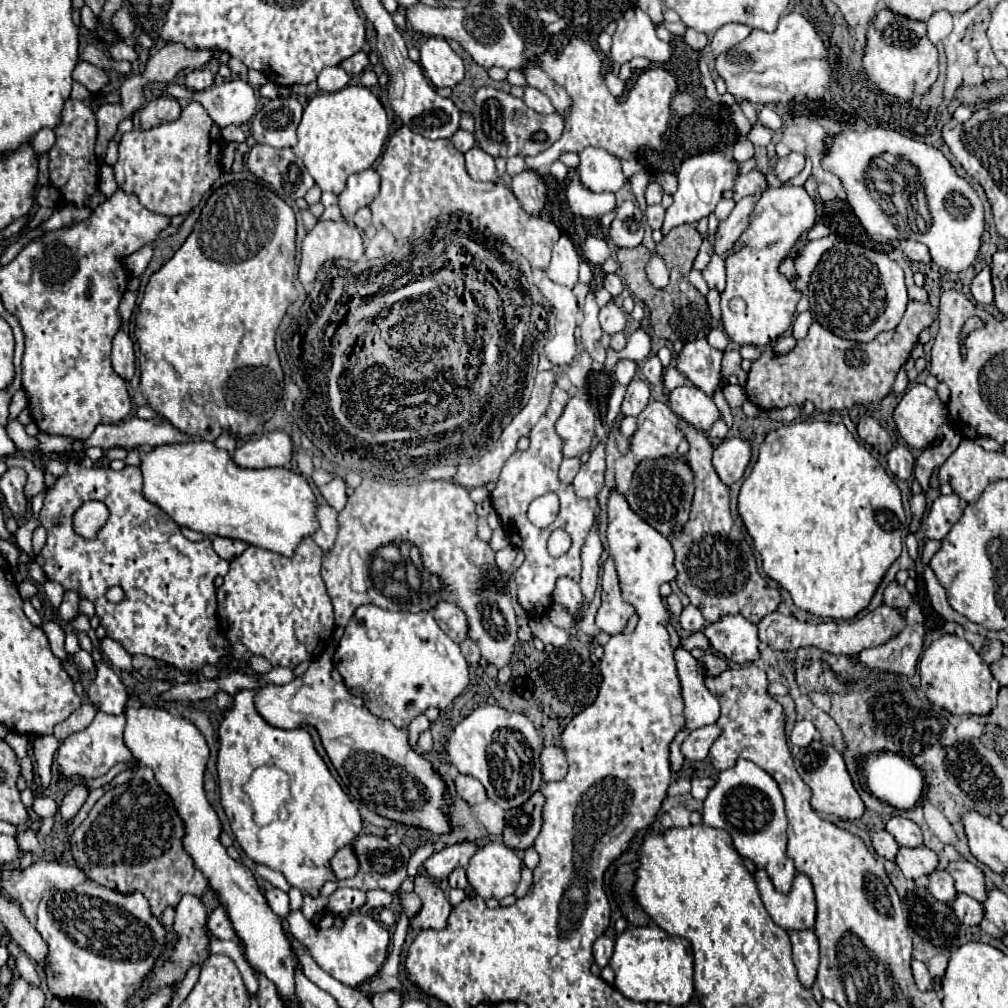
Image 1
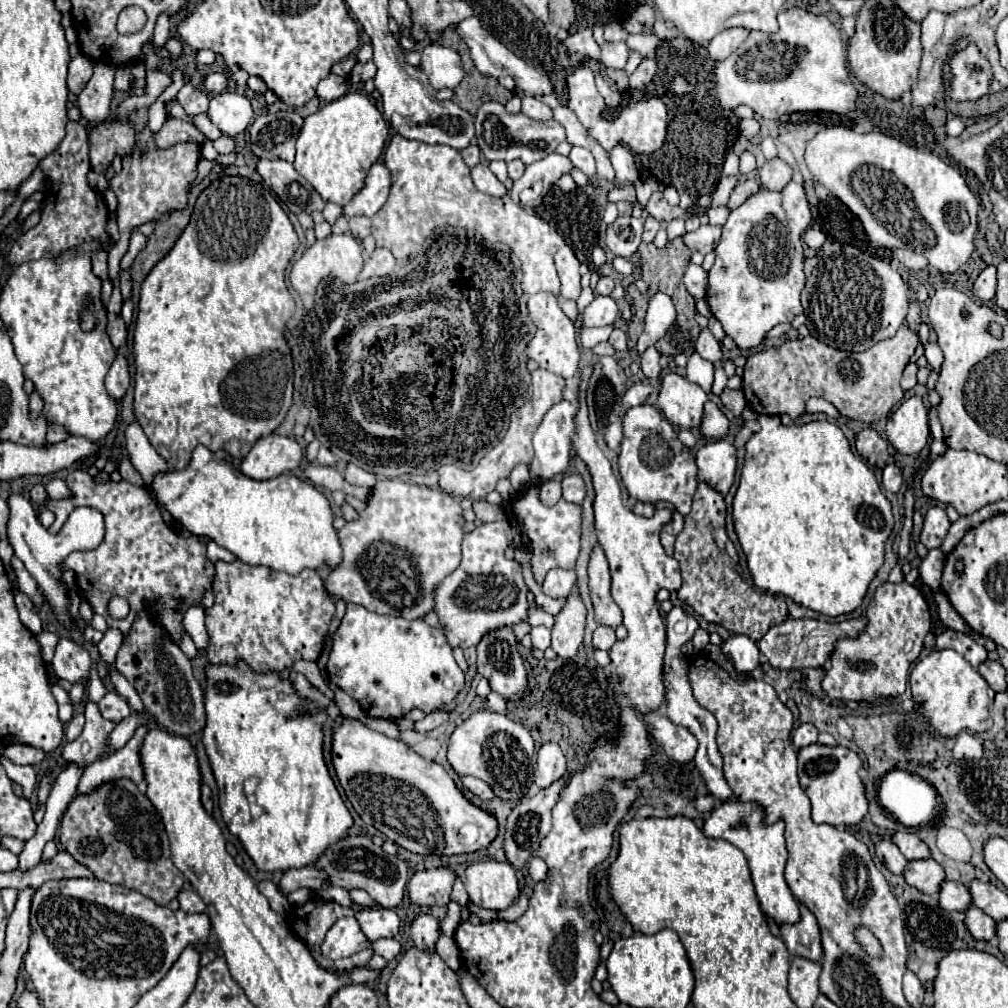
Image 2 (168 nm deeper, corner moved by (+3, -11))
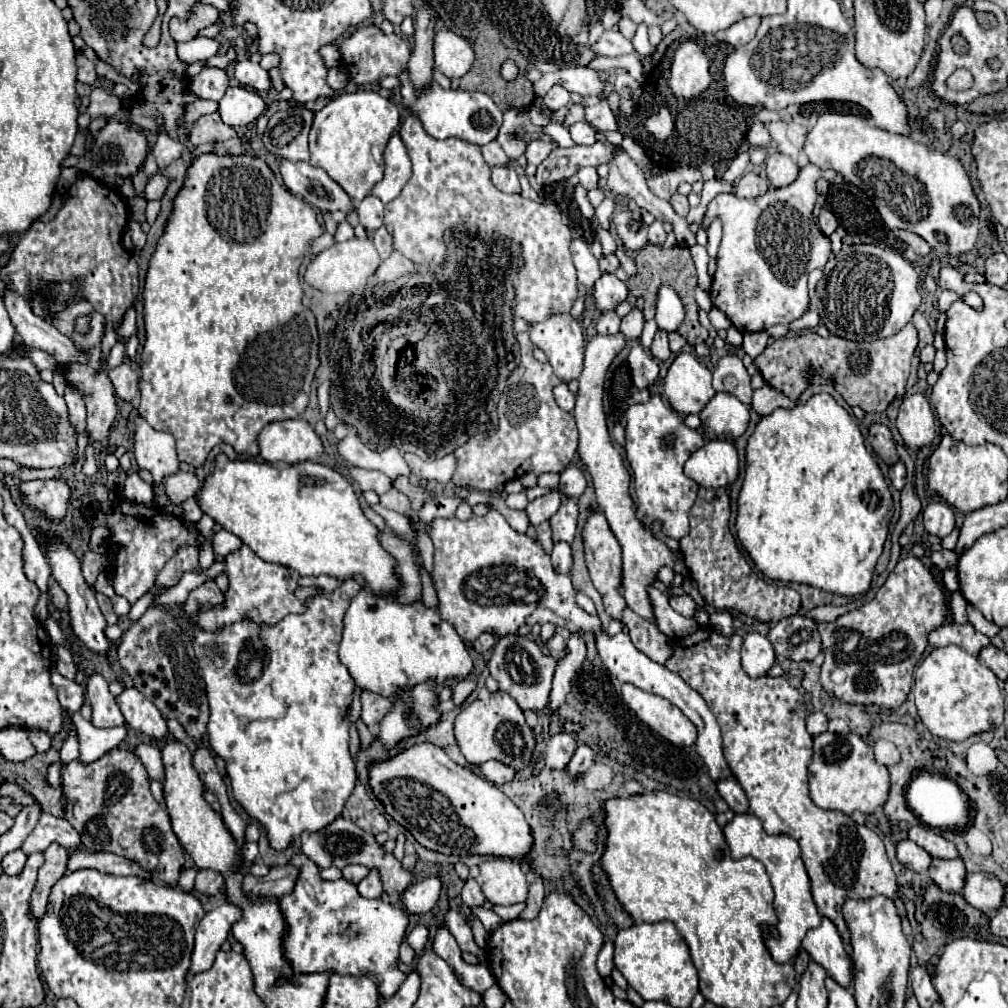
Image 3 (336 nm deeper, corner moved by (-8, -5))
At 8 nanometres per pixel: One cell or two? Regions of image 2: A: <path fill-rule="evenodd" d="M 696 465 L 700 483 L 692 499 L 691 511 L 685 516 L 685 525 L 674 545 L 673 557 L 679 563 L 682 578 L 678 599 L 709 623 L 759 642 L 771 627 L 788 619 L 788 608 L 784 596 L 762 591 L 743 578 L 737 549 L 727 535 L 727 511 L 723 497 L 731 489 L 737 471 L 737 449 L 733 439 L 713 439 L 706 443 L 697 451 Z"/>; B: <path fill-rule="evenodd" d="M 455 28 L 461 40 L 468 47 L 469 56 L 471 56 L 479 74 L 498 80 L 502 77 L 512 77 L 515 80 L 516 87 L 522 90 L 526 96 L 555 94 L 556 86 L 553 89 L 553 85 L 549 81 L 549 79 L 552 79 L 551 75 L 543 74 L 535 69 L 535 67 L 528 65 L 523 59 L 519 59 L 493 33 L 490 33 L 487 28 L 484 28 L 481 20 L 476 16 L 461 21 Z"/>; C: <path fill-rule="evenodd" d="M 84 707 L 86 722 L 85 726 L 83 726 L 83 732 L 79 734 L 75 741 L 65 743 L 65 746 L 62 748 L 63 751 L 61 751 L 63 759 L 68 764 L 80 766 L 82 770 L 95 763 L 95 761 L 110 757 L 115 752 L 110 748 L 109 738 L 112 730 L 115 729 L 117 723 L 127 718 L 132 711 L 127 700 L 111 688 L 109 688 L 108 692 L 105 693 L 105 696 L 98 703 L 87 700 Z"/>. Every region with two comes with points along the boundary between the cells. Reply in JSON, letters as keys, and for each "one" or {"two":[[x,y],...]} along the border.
{"A":{"two":[[699,481],[704,480],[723,496]]},"B":"one","C":{"two":[[97,703],[100,714],[104,718],[116,723]]}}

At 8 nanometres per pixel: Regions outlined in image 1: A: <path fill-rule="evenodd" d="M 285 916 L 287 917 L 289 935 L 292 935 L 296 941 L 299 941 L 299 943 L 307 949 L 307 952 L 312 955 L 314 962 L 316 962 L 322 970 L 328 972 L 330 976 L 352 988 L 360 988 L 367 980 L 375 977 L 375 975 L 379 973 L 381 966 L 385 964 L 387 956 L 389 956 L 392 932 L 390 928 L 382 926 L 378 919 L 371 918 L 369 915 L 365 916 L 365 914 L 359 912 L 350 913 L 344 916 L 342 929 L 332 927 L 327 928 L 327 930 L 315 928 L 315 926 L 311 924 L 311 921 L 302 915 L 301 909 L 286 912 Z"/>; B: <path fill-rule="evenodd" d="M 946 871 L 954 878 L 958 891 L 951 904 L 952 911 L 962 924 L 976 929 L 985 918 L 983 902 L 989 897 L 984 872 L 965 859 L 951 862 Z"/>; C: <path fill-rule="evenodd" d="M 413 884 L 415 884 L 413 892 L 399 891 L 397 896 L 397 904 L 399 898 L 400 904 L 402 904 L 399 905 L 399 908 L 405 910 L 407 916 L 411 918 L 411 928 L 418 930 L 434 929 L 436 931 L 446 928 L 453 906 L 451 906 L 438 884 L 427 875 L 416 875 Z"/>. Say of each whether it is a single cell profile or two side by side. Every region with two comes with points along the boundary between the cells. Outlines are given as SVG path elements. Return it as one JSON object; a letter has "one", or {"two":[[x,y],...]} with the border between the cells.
{"A":"one","B":{"two":[[958,893],[965,892],[982,903]]},"C":{"two":[[413,892],[421,900],[421,907],[411,919]]}}

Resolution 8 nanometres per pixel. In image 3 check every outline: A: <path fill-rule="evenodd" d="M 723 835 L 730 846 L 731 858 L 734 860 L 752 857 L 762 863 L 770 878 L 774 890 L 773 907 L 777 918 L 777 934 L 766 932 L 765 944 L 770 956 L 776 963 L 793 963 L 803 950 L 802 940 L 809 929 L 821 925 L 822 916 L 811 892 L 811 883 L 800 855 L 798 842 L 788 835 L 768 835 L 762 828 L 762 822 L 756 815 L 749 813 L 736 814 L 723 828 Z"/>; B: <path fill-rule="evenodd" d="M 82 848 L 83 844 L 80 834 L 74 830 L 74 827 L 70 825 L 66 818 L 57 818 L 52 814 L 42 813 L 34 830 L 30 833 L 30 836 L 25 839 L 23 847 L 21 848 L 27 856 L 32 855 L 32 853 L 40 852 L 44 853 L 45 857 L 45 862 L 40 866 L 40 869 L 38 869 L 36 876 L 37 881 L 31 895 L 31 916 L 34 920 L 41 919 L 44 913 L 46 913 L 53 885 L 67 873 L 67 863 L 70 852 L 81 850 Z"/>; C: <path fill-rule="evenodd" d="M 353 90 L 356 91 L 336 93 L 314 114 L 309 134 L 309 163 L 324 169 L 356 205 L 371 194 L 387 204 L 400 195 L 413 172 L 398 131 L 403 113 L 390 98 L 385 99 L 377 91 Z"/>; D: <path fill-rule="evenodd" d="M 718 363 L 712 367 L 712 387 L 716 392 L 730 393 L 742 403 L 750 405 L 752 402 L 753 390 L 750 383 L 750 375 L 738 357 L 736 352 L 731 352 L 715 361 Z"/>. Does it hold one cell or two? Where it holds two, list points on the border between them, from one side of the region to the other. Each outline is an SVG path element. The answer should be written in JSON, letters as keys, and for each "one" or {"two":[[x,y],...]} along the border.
{"A":"one","B":{"two":[[70,851],[54,841],[44,852]]},"C":{"two":[[397,131],[385,144],[381,154],[384,161],[383,176],[371,189],[371,193]]},"D":"one"}

